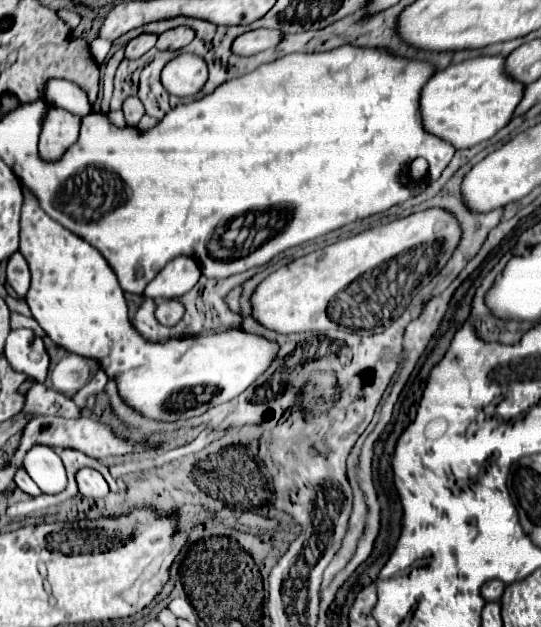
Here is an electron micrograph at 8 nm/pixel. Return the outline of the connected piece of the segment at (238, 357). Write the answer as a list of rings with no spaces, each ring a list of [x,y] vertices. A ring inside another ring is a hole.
[[[24,190],[22,220],[20,220],[20,254],[26,258],[26,262],[28,262],[28,266],[30,266],[30,274],[32,274],[32,282],[30,282],[30,290],[28,290],[28,294],[26,294],[26,302],[28,302],[30,310],[32,310],[32,316],[34,316],[36,322],[40,324],[40,328],[42,328],[56,344],[60,344],[60,346],[66,348],[68,352],[86,356],[86,358],[92,358],[92,360],[98,360],[98,362],[102,364],[102,368],[106,370],[106,374],[118,382],[120,396],[122,396],[132,408],[136,408],[140,414],[148,416],[148,418],[154,418],[154,420],[192,418],[192,416],[204,414],[206,408],[210,408],[210,406],[218,406],[218,404],[230,402],[232,398],[236,398],[238,394],[242,394],[250,384],[254,384],[254,382],[272,366],[272,362],[274,362],[276,356],[278,356],[278,342],[272,342],[272,340],[268,340],[268,338],[264,338],[264,336],[256,336],[256,334],[250,334],[250,332],[244,332],[244,330],[228,330],[228,332],[208,334],[208,336],[200,336],[200,338],[168,340],[168,342],[164,342],[164,344],[156,344],[156,342],[144,340],[142,336],[138,336],[138,332],[134,332],[134,326],[132,326],[130,320],[128,320],[128,306],[126,306],[122,288],[120,288],[120,284],[118,284],[118,278],[116,278],[114,270],[112,270],[110,264],[104,260],[104,256],[102,256],[96,248],[92,248],[86,240],[82,240],[80,236],[76,236],[74,232],[68,232],[68,228],[64,228],[62,224],[58,224],[56,220],[52,220],[50,216],[46,216],[46,214],[38,208],[38,202],[34,200],[34,196],[30,196],[26,190]]]

